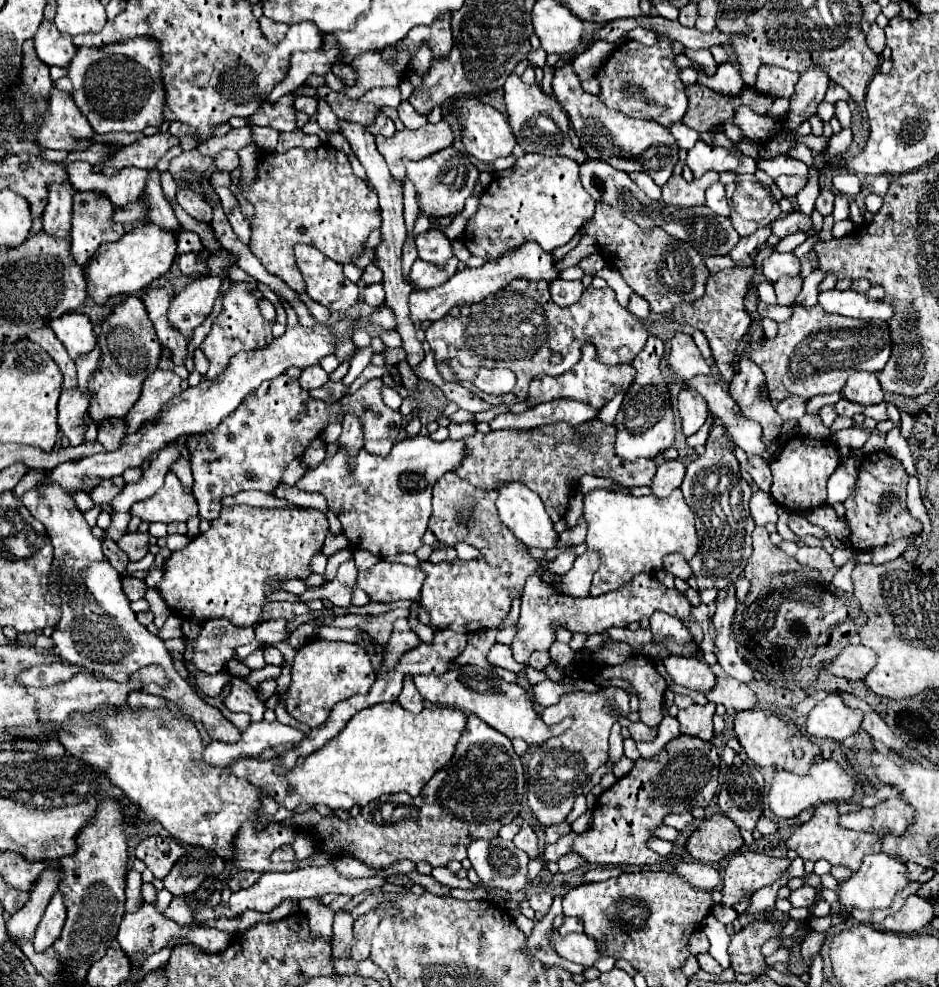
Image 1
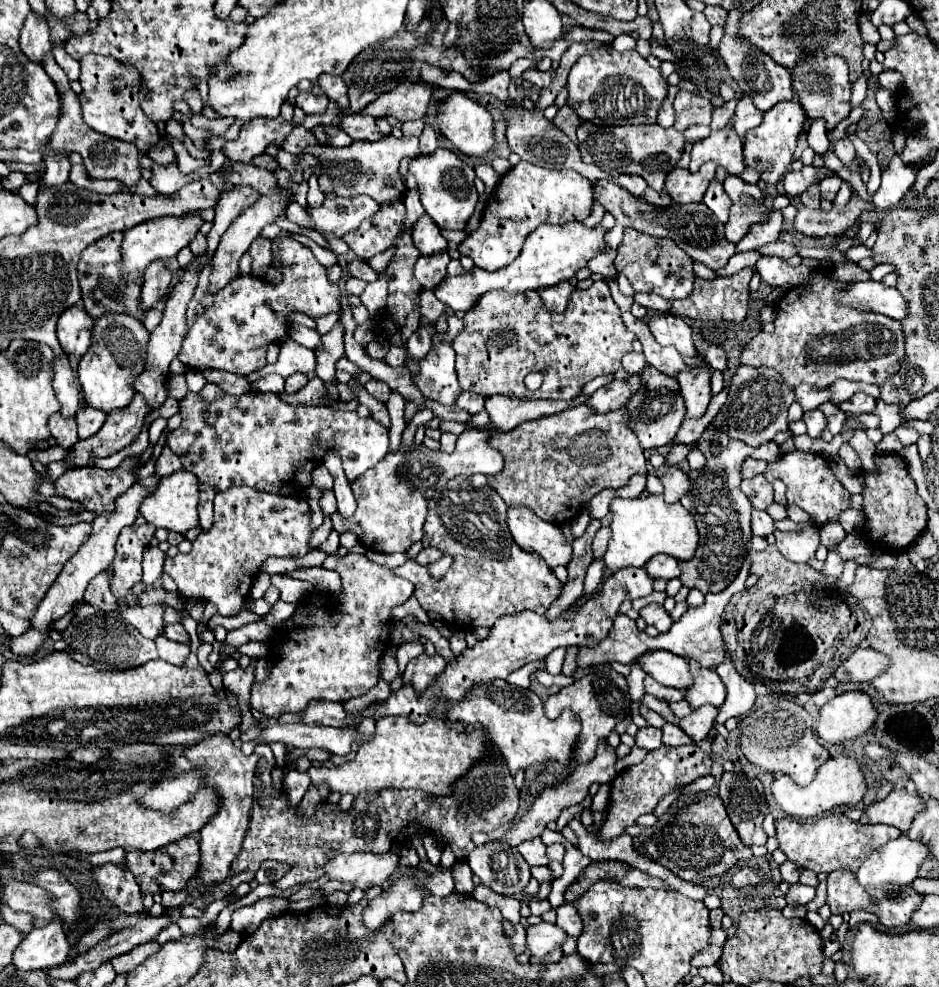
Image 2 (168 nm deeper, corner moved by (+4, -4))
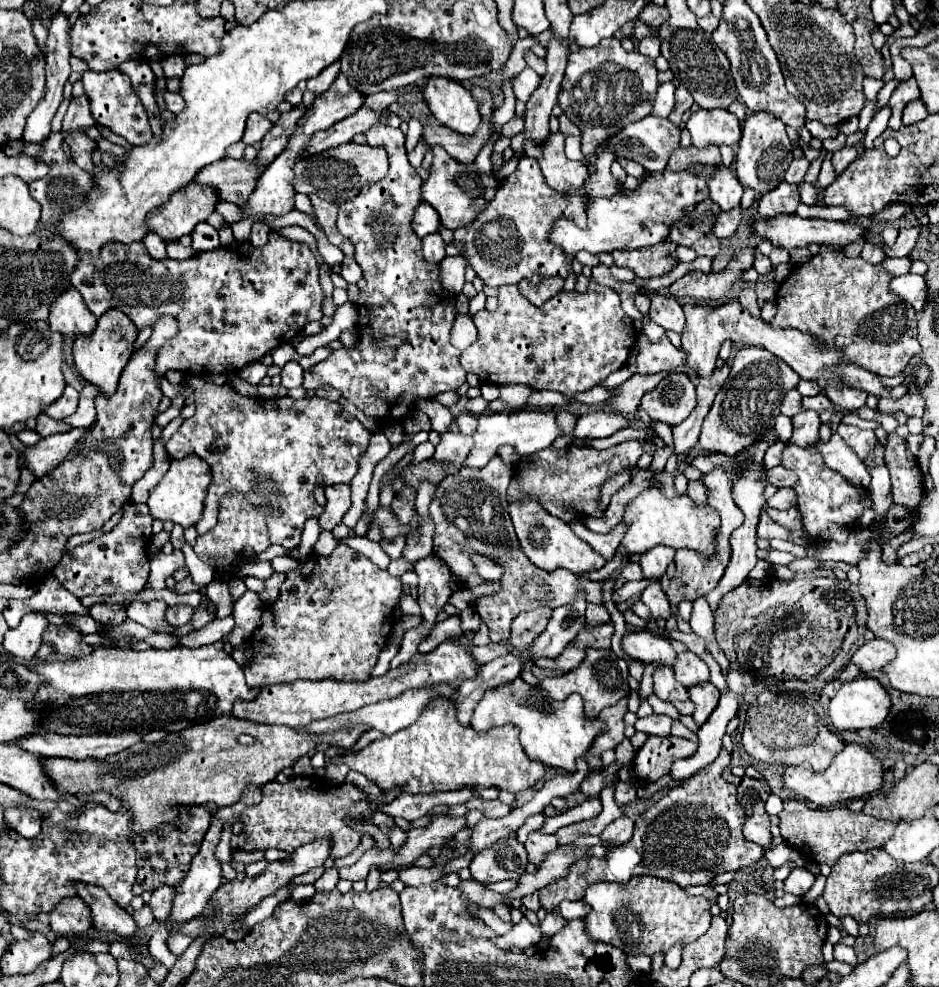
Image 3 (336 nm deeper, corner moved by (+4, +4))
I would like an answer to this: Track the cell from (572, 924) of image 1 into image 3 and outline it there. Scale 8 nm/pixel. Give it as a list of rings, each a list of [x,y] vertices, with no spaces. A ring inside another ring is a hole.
[[[564,901],[558,907],[558,913],[566,919],[566,921],[574,921],[574,919],[584,919],[588,915],[590,907],[584,901]]]

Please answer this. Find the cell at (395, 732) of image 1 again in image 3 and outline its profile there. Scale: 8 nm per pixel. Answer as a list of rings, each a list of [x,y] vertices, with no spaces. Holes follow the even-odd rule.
[[[436,697],[424,707],[420,719],[412,727],[376,739],[358,753],[342,755],[338,757],[338,763],[346,763],[350,769],[362,773],[382,791],[402,785],[410,793],[454,791],[472,785],[498,787],[518,793],[544,777],[544,765],[526,757],[518,741],[516,727],[504,725],[490,731],[474,731],[472,727],[462,727],[454,715],[454,703],[444,697]]]

